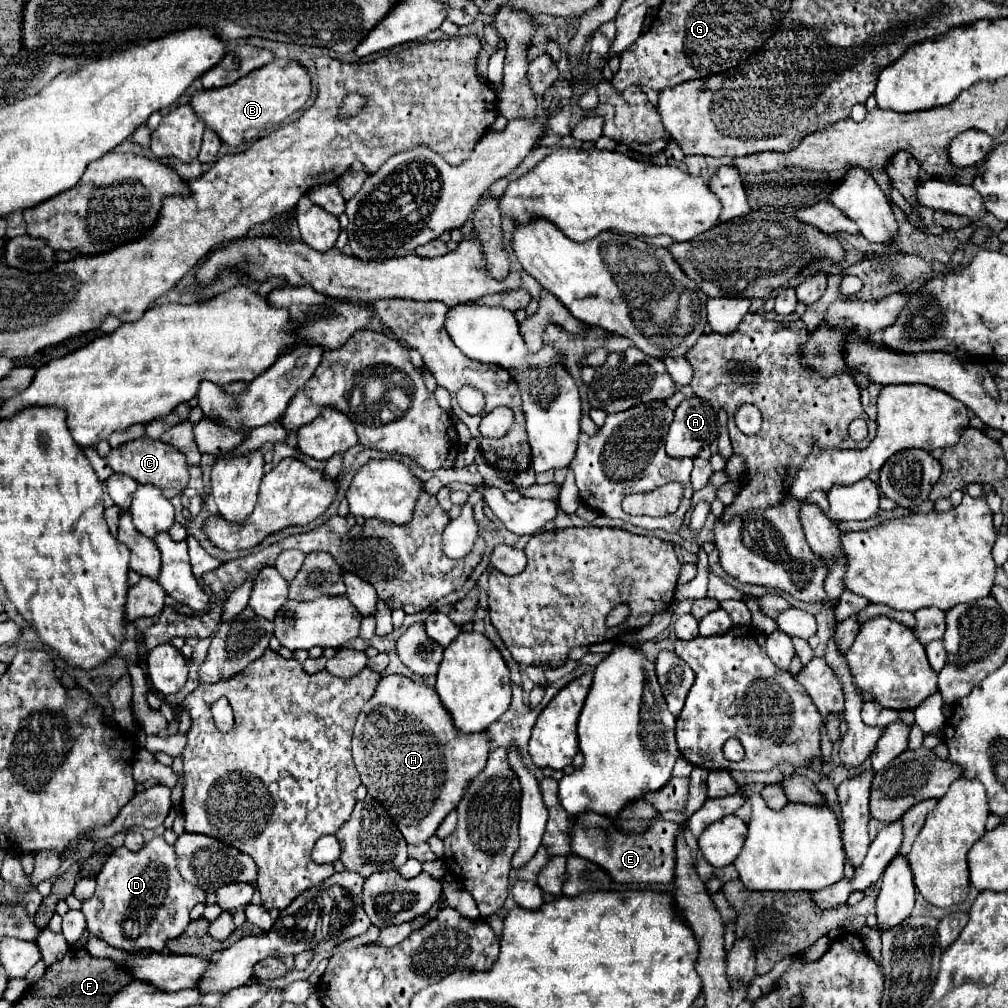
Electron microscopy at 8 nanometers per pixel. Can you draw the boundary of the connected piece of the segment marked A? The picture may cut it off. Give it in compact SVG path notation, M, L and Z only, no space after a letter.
M688 398L674 412L666 454L672 458L696 458L702 446L714 442L716 436L716 410L702 398Z

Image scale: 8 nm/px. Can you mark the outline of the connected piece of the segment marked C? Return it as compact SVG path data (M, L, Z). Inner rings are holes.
M148 436L130 440L118 448L112 448L108 454L108 466L118 472L134 478L138 484L154 484L168 500L180 494L188 482L188 464L184 460L184 454L170 448L168 444L160 440L152 440Z

